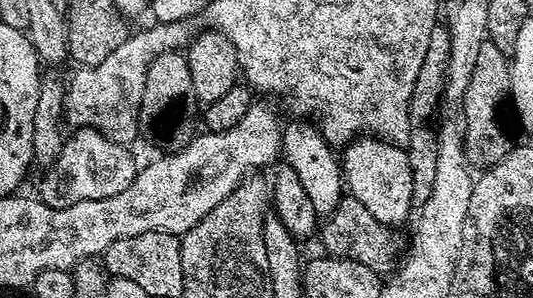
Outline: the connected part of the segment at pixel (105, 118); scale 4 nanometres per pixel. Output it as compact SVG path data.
M182 22L155 23L154 28L146 28L135 36L133 33L112 54L108 54L108 58L104 58L100 66L79 67L70 84L68 80L64 105L65 119L70 119L78 128L95 128L117 144L133 145L133 140L140 136L139 116L150 63L160 53L181 49L187 43L186 26Z

